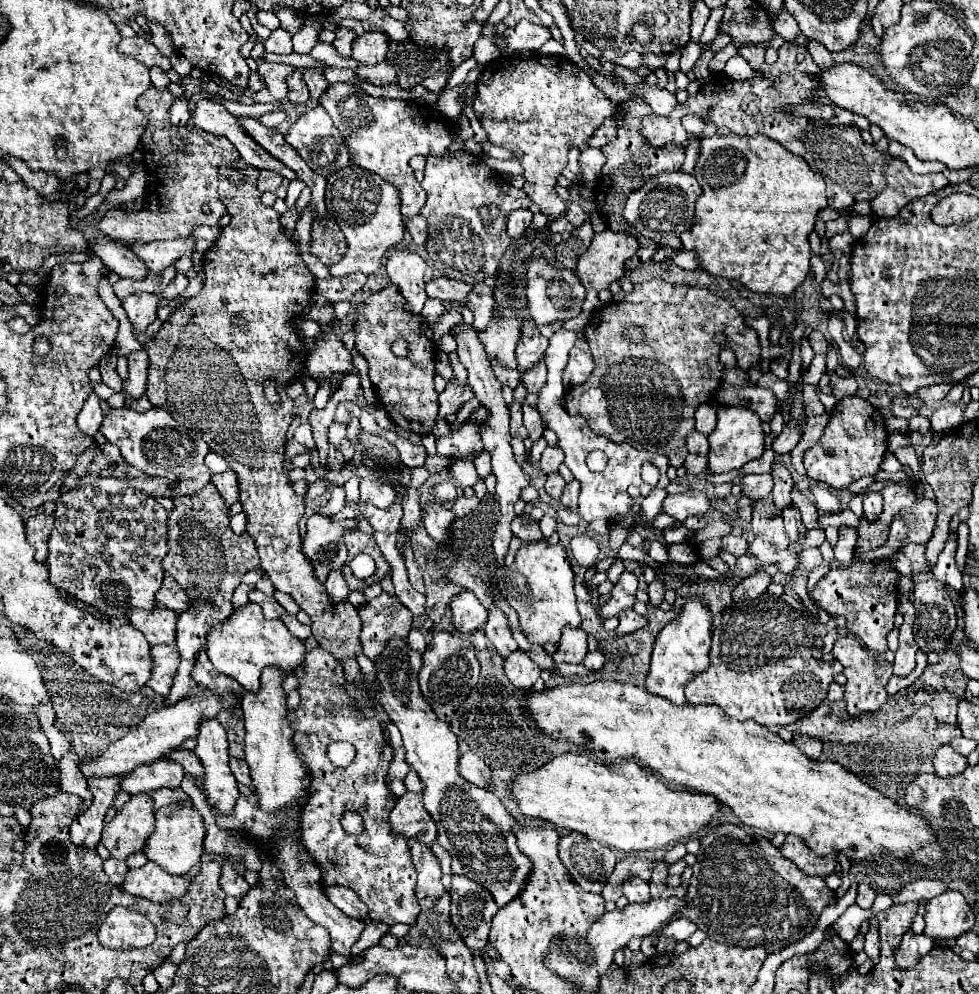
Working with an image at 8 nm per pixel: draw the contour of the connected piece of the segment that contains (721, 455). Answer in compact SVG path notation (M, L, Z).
M719 407L717 427L709 435L709 469L713 473L725 473L741 469L753 459L759 459L765 451L765 433L761 429L761 419L745 407Z

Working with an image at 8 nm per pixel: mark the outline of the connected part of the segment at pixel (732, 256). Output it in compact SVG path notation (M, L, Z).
M737 133L703 137L693 175L701 183L703 195L695 205L691 231L681 235L683 249L695 251L699 267L709 275L737 279L751 291L791 295L811 269L809 233L815 227L817 211L827 205L823 177L813 173L803 157L789 153L777 141L765 135L741 137Z

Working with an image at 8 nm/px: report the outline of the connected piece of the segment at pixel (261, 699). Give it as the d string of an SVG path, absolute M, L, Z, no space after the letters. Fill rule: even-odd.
M265 669L261 673L261 689L257 693L243 693L241 709L245 717L245 761L251 767L253 789L259 795L259 805L265 811L281 809L289 803L305 799L309 789L309 771L293 749L293 731L289 729L287 693L281 681L287 673L281 669Z

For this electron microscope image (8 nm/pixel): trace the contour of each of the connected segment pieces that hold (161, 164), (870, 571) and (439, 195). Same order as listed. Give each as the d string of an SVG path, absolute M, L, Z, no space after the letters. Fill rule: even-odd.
M152 85L139 97L139 109L147 115L147 129L141 137L141 163L147 173L147 191L143 209L133 215L117 215L113 225L105 227L105 217L99 221L99 229L127 245L135 241L173 239L179 235L191 235L199 225L217 225L227 213L219 199L219 167L223 163L235 163L241 159L239 151L225 137L205 133L193 125L177 127L169 123L169 107L174 101L167 90L159 91ZM201 205L209 205L211 213L205 215Z
M853 557L849 567L841 567L839 561L833 561L827 575L815 585L811 597L823 607L829 615L841 615L847 619L847 627L857 635L863 645L871 651L887 651L887 633L893 629L893 617L897 611L897 585L903 573L897 571L893 559L861 559Z
M457 151L453 155L443 155L443 157L427 157L425 179L421 181L421 187L427 193L427 203L421 209L421 215L429 223L427 253L431 263L437 267L437 271L443 277L461 279L469 285L493 277L503 253L507 251L511 242L511 238L506 233L509 213L519 207L529 209L533 201L529 201L529 197L521 189L511 187L499 177L491 177L491 169L485 163L473 163L473 155L465 151Z

